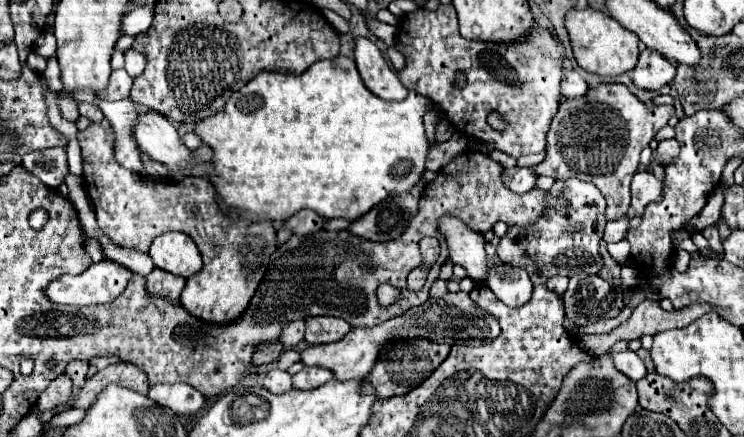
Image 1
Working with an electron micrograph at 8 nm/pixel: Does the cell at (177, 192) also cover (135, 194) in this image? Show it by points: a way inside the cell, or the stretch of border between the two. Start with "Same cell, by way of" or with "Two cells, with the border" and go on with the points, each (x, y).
Same cell, by way of (156, 195)

